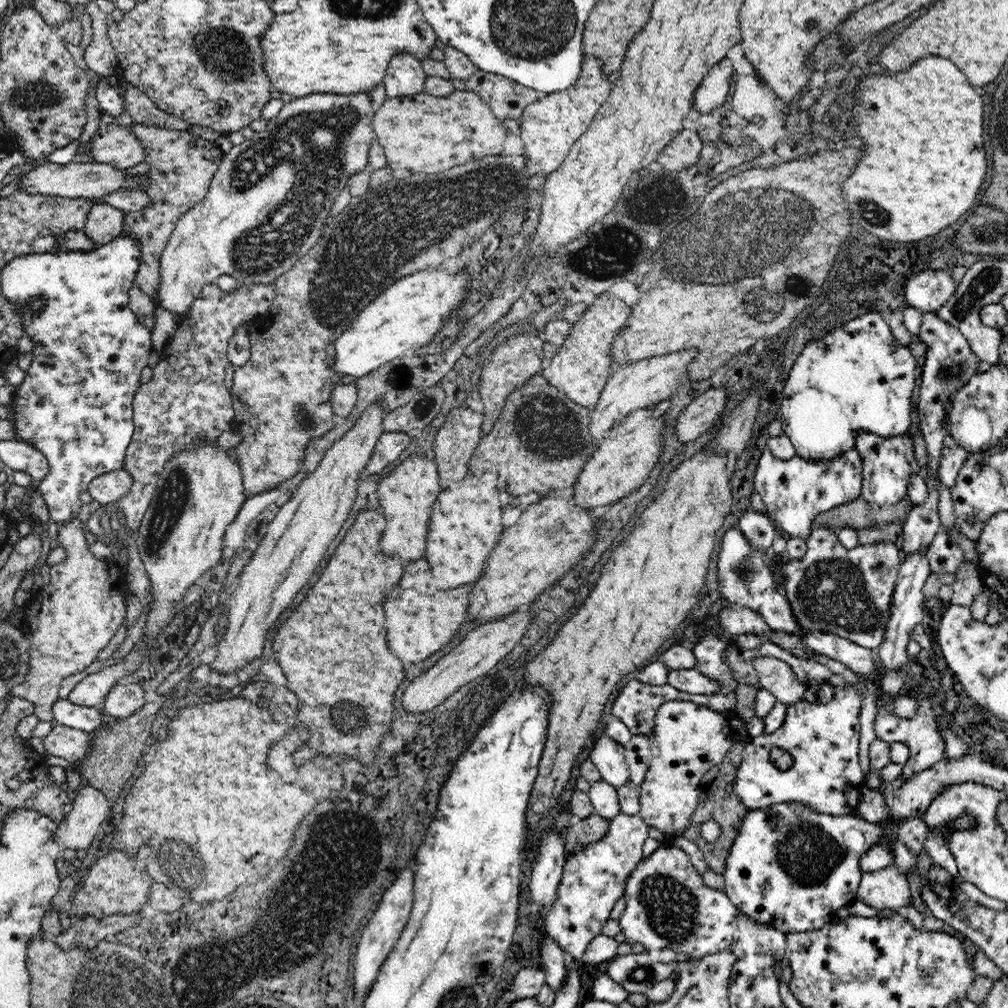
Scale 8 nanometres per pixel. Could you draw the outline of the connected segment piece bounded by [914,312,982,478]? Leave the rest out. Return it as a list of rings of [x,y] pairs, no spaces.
[[[923,313],[922,326],[917,335],[926,344],[928,350],[921,370],[922,383],[914,419],[917,420],[917,426],[926,441],[927,465],[930,467],[933,477],[939,478],[940,465],[938,464],[940,464],[940,456],[942,456],[942,448],[944,448],[944,438],[951,436],[949,427],[946,427],[949,426],[949,423],[946,423],[948,420],[944,415],[944,404],[951,400],[964,384],[968,384],[968,380],[975,376],[978,364],[982,362],[976,354],[972,353],[968,339],[955,326],[938,318],[936,313]]]

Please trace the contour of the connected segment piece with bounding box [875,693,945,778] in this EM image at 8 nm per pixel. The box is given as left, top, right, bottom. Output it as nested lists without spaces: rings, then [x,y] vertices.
[[[923,694],[916,695],[918,700],[918,712],[911,719],[899,717],[890,705],[880,705],[875,718],[875,733],[878,739],[896,743],[901,742],[908,746],[910,758],[902,765],[901,776],[912,778],[914,774],[928,770],[944,756],[945,742],[939,733],[939,724],[936,714],[932,708],[932,701],[929,701]]]

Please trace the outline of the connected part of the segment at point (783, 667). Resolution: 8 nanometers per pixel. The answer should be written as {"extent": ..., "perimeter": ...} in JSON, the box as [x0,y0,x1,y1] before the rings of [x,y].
{"extent":[752,656,806,706],"perimeter":[[[754,656],[752,666],[755,681],[780,703],[788,706],[805,701],[806,688],[797,679],[792,667],[783,660],[769,656]]]}

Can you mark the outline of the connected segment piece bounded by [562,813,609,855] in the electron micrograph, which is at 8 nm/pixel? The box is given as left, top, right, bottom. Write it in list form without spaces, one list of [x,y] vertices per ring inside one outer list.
[[[595,813],[588,818],[575,819],[572,825],[562,832],[567,855],[574,855],[580,848],[598,842],[606,834],[608,827],[609,819]]]

